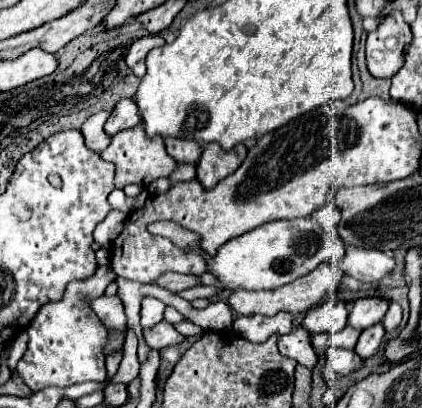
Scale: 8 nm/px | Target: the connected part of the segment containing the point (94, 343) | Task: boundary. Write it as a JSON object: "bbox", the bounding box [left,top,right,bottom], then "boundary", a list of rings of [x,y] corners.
{"bbox":[16,266,116,392],"boundary":[[[100,266],[94,276],[88,280],[72,282],[66,288],[66,294],[60,302],[50,302],[44,304],[34,320],[28,324],[26,332],[30,336],[28,340],[28,350],[24,352],[22,360],[18,362],[16,370],[20,378],[28,384],[32,392],[38,392],[48,386],[72,386],[72,384],[85,381],[104,382],[108,372],[106,372],[106,340],[108,340],[108,330],[106,326],[98,320],[96,312],[92,312],[92,300],[102,296],[108,288],[110,282],[114,282],[116,274],[112,272],[110,266]]]}

